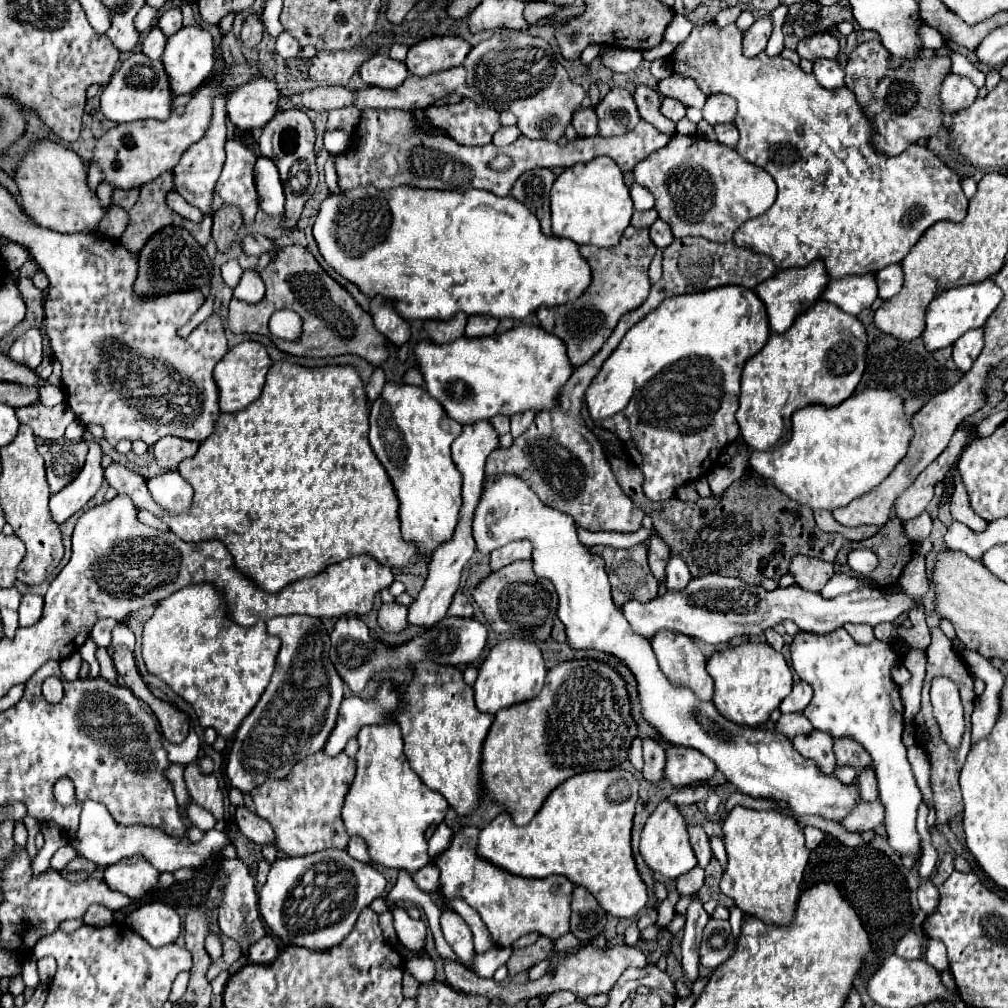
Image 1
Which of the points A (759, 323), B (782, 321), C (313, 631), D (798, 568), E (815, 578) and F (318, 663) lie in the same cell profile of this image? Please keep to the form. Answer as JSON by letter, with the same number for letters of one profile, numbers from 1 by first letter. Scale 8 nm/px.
{"A":1,"B":2,"C":3,"D":4,"E":4,"F":3}

